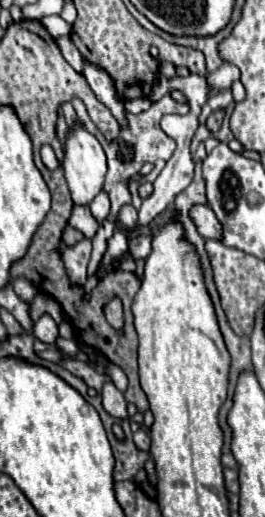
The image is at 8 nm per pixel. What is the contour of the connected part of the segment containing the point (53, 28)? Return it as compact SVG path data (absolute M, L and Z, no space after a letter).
M46 16L40 22L42 22L42 26L46 28L46 32L52 38L60 38L60 36L68 36L70 34L70 24L62 16Z

